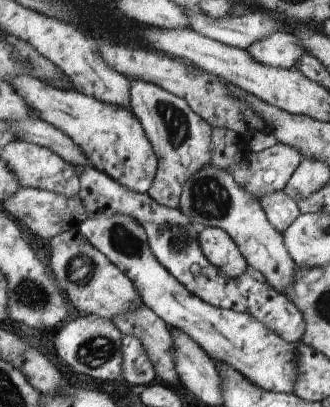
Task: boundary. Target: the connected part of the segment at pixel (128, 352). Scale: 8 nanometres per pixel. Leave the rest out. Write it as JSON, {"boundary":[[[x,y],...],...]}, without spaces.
{"boundary":[[[123,335],[122,358],[123,376],[129,384],[147,386],[155,380],[155,368],[137,337]]]}

